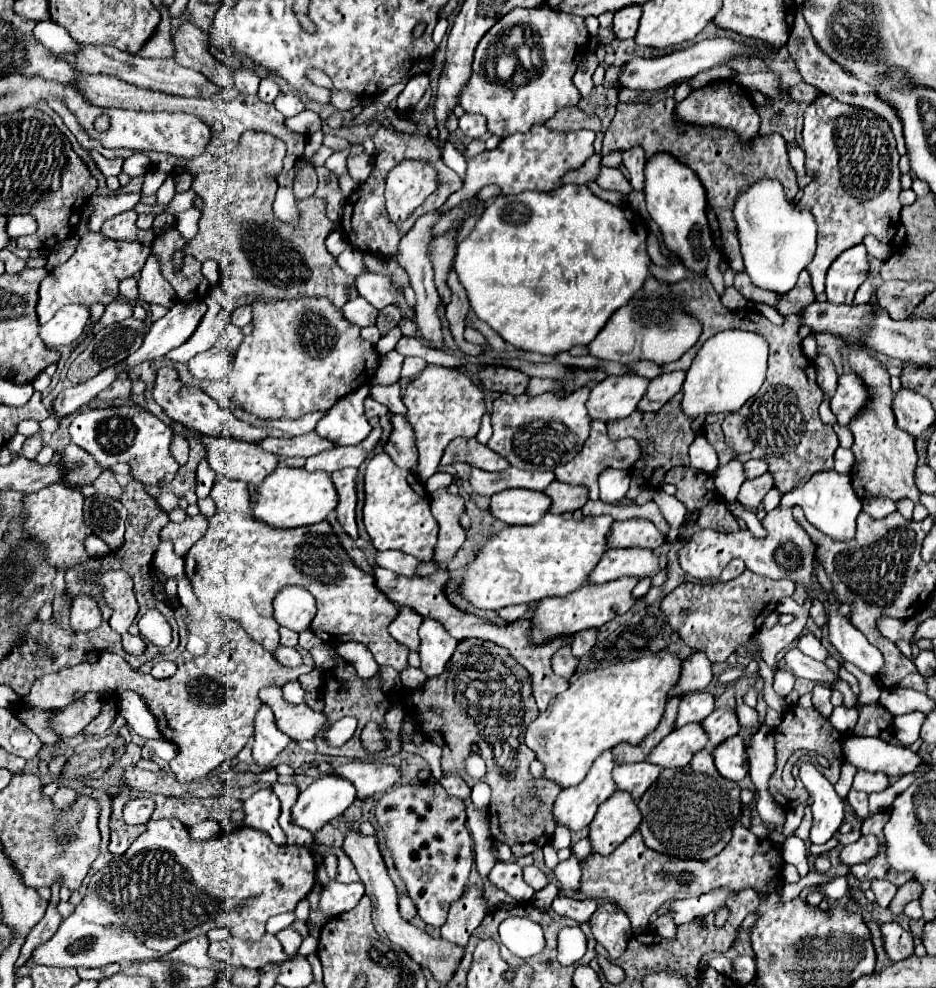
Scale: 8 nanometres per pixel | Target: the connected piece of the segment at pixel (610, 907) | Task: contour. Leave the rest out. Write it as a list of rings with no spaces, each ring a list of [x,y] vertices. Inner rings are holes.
[[[611,902],[601,904],[593,914],[591,930],[595,940],[611,954],[611,958],[619,958],[631,938],[631,924],[627,914]]]

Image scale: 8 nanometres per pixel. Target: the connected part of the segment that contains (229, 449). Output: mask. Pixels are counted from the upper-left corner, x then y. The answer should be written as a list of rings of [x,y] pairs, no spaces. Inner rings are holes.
[[[197,432],[195,438],[205,446],[207,462],[215,470],[217,478],[229,476],[243,480],[249,486],[259,486],[279,464],[279,458],[271,452],[265,452],[259,444],[211,438]]]

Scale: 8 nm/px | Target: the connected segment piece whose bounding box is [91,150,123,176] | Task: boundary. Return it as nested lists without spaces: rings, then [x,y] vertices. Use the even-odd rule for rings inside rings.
[[[91,150],[91,158],[95,160],[95,164],[99,166],[99,170],[101,170],[105,176],[119,176],[119,174],[121,174],[123,158],[107,160],[107,158],[105,158],[105,156],[101,156],[97,150]]]

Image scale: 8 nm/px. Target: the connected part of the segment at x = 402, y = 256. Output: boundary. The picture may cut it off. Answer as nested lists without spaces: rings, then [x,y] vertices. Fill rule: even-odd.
[[[429,212],[425,216],[421,216],[413,228],[401,238],[399,242],[399,250],[397,250],[397,264],[409,274],[409,284],[411,288],[415,290],[415,314],[417,314],[417,326],[423,334],[423,338],[431,344],[443,344],[443,336],[441,336],[441,324],[439,324],[439,318],[435,314],[435,308],[439,304],[439,294],[437,294],[437,288],[435,288],[435,282],[433,282],[433,266],[431,266],[431,260],[429,260],[429,242],[431,242],[431,226],[437,222],[439,218],[439,212]]]

